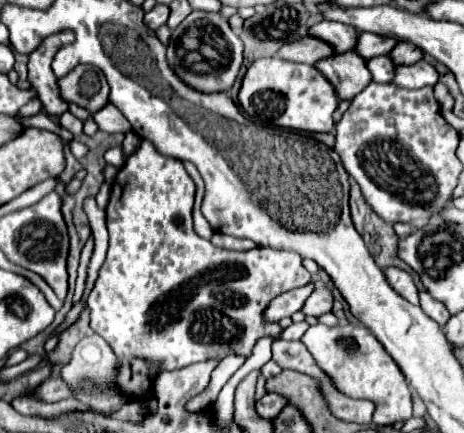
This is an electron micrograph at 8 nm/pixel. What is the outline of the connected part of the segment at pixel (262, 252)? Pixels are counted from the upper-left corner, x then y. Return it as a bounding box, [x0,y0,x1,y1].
[87,140,310,400]

